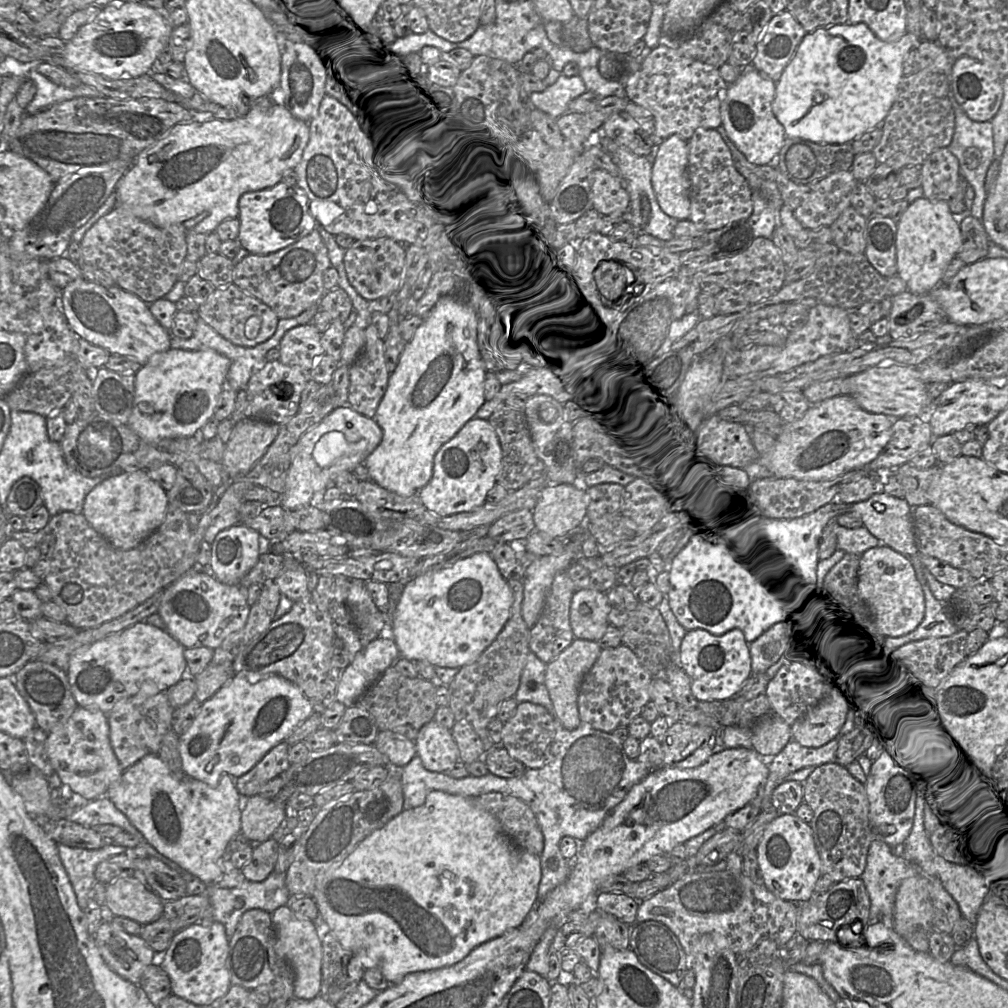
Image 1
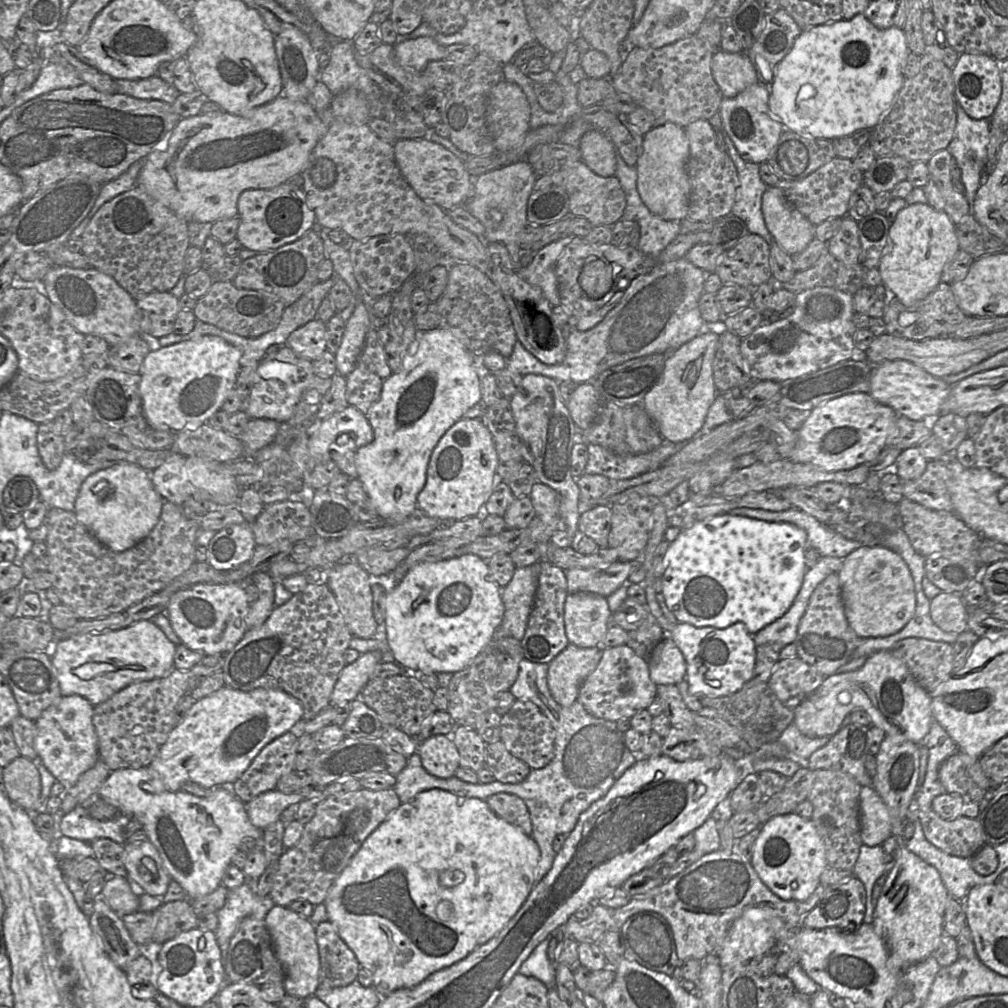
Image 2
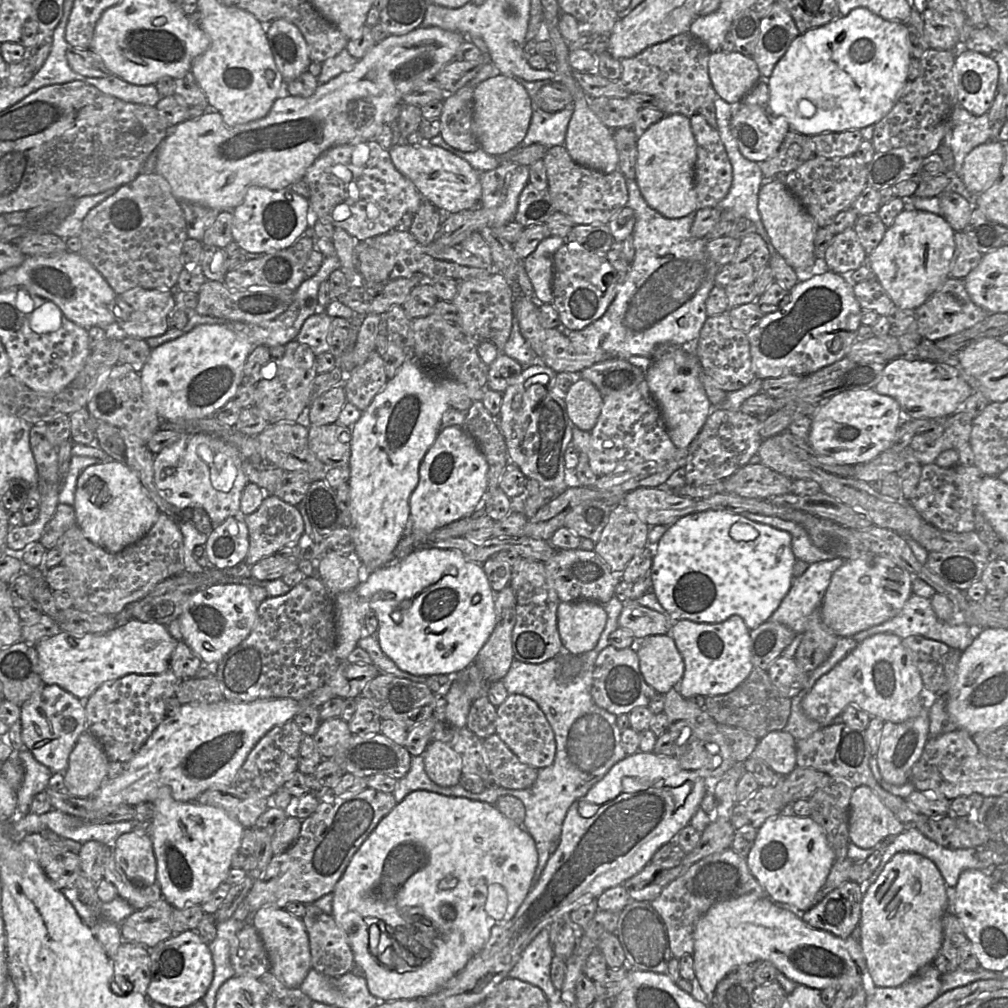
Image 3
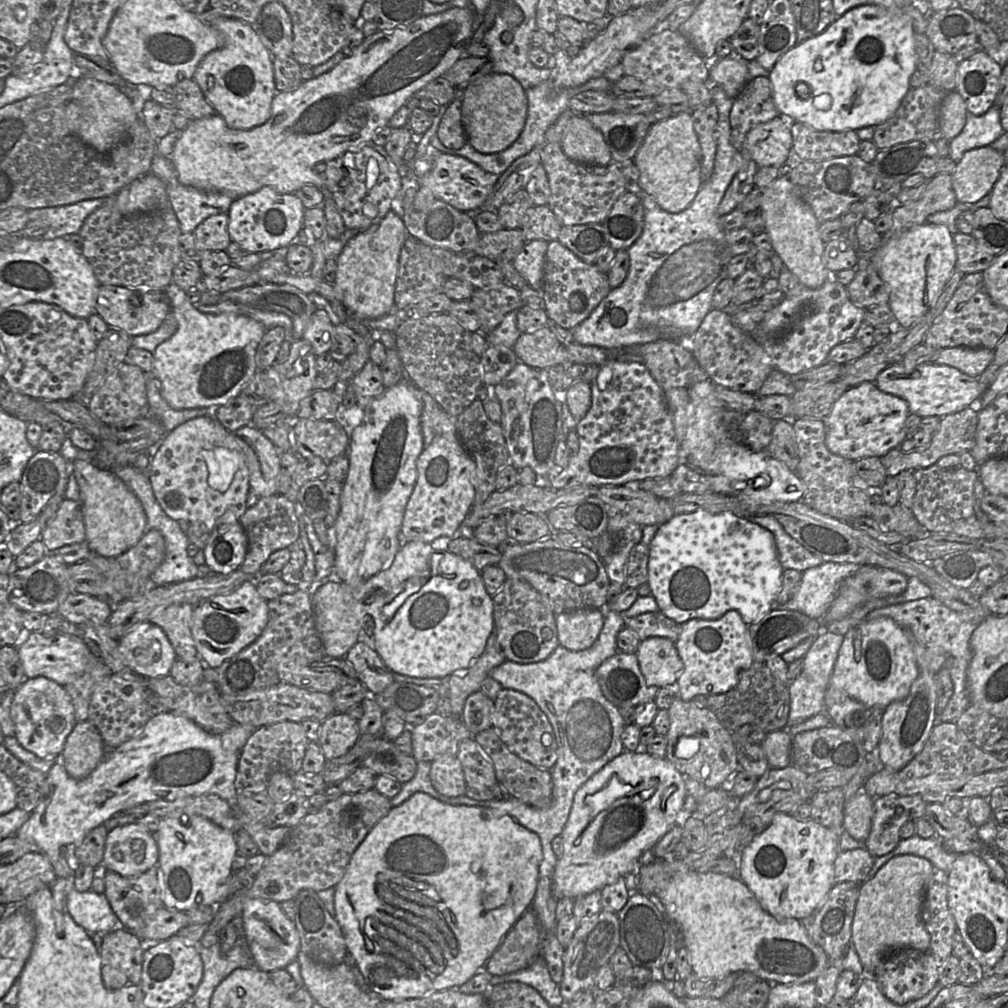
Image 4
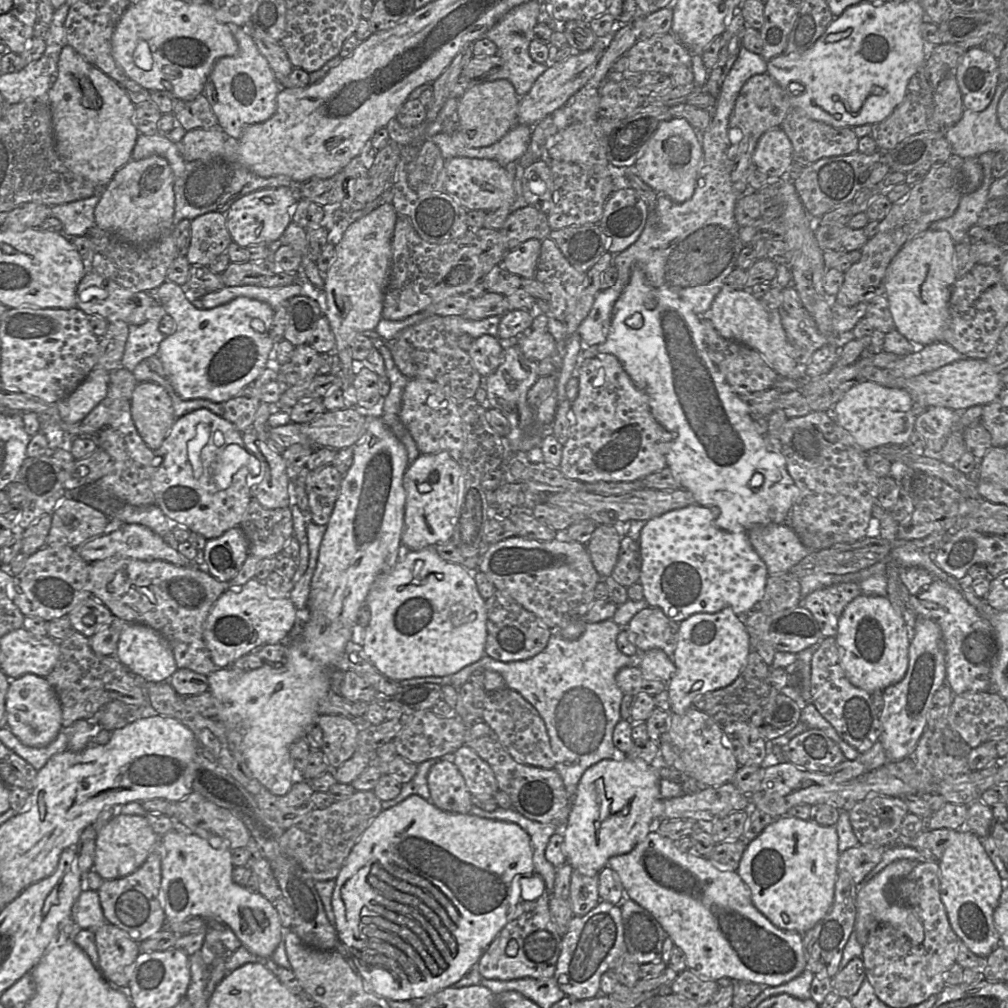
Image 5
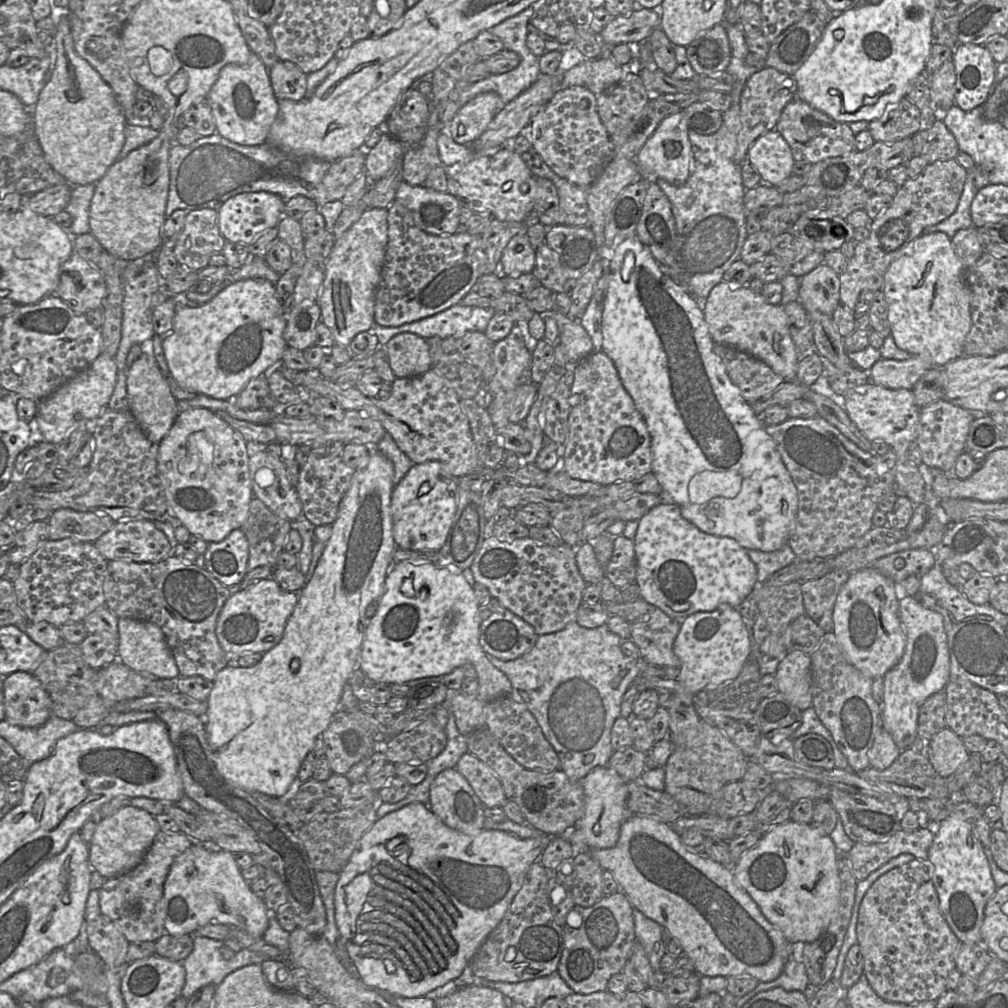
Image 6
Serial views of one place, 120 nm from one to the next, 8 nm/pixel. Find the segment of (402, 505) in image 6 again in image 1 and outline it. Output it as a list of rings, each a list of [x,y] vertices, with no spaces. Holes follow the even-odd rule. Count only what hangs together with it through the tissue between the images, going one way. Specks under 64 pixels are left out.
[[[474,417],[437,452],[433,476],[419,491],[427,510],[441,516],[470,512],[485,504],[502,470],[502,448],[489,419]]]

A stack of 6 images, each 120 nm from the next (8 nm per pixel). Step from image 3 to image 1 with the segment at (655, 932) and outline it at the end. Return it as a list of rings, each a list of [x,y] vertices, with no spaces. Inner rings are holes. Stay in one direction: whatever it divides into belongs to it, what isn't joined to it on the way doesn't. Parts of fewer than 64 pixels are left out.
[[[648,920],[630,927],[629,948],[639,962],[674,986],[683,981],[687,958],[675,934],[663,923]]]

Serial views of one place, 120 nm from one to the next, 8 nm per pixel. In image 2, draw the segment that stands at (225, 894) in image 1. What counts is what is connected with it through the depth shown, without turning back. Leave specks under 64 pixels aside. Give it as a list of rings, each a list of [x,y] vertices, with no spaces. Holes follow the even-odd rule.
[[[247,880],[237,888],[228,889],[226,902],[217,911],[218,927],[215,931],[224,968],[230,941],[242,920],[252,915],[257,919],[264,919],[273,906],[275,903],[270,896],[257,895]]]

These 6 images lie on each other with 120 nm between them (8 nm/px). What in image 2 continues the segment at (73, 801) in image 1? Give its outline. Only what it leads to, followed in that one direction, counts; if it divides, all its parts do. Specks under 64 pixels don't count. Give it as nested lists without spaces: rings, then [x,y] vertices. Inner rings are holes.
[[[20,755],[3,768],[2,787],[7,797],[27,812],[46,813],[40,803],[40,774],[29,758]]]

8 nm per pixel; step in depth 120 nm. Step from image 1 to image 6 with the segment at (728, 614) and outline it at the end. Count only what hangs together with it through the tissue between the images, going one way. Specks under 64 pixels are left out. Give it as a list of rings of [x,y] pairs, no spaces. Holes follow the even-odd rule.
[[[660,503],[639,519],[634,538],[636,581],[641,597],[669,617],[682,621],[697,612],[710,612],[721,604],[737,608],[751,593],[757,582],[757,569],[747,550],[736,540],[701,531],[681,515],[675,503]]]

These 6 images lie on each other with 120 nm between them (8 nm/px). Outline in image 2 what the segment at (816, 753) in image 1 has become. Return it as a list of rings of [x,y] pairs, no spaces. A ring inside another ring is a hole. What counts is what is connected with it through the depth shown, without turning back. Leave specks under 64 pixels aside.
[[[794,721],[783,731],[779,740],[788,750],[789,759],[808,768],[807,760],[813,752],[826,745],[830,737],[810,738],[797,728]]]

